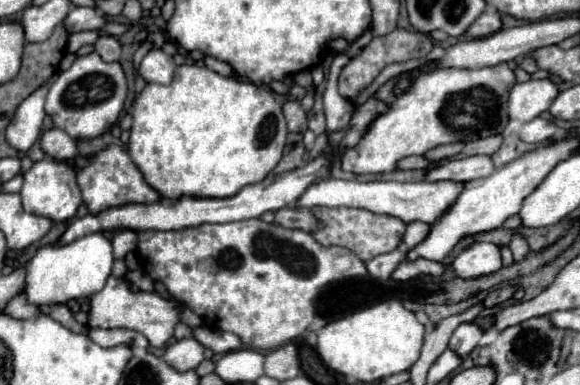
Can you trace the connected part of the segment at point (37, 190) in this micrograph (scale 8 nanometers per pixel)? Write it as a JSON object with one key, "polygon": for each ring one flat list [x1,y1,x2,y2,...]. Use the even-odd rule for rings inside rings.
{"polygon":[[36,161,26,173,24,173,24,185,20,191,24,211,30,211,34,215,48,217,54,223,68,221,76,215,80,203,82,203,82,193,78,191,76,183,76,173,70,165,58,163,58,161]]}

